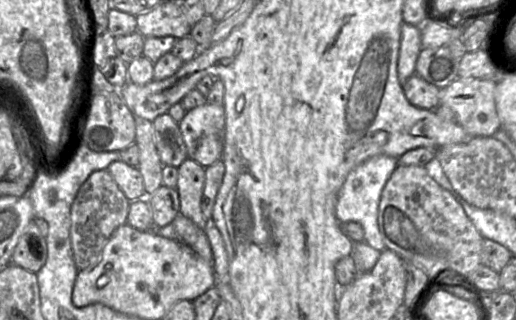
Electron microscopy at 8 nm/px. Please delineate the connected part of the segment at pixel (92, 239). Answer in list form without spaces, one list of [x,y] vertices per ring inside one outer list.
[[[107,169],[90,174],[80,186],[70,211],[70,240],[73,259],[78,270],[93,268],[112,233],[127,221],[130,201],[120,190]]]

